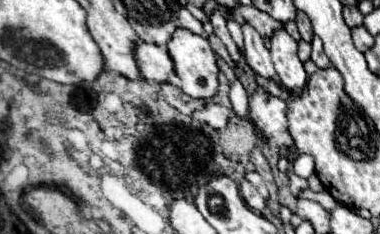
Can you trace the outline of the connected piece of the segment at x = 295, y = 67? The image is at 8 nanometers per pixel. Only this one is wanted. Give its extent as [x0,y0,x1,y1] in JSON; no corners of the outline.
[270,31,308,97]

